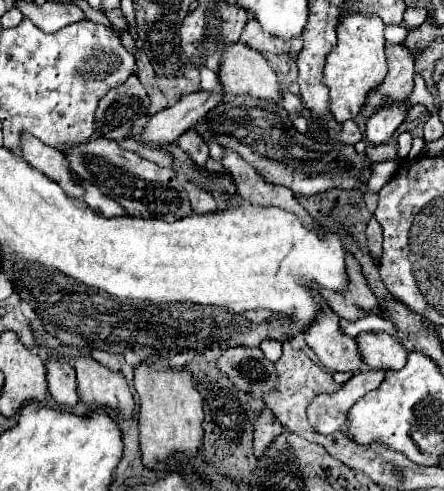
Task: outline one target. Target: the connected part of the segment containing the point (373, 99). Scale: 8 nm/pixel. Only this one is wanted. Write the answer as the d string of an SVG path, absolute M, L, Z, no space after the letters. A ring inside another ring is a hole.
M385 44L385 54L389 74L367 94L367 102L363 106L367 116L397 102L409 104L409 96L413 92L413 56L409 50L401 44Z

